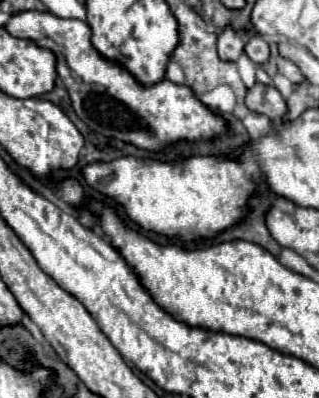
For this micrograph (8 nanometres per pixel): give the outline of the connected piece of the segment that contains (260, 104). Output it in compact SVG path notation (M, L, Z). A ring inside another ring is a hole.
M256 84L252 90L248 90L246 106L258 114L268 116L272 122L280 122L288 114L288 104L282 94L274 86L266 84Z

